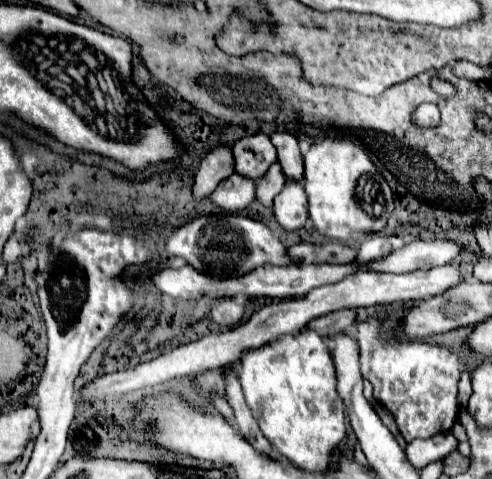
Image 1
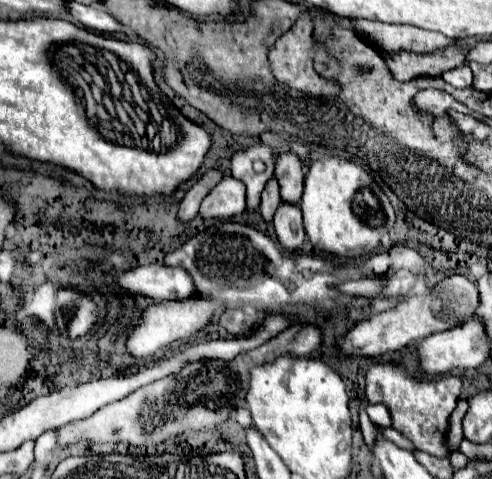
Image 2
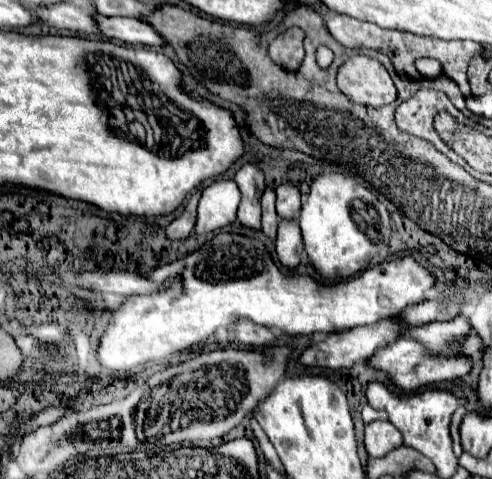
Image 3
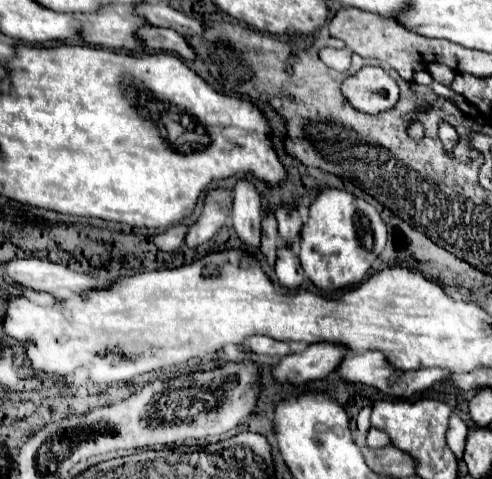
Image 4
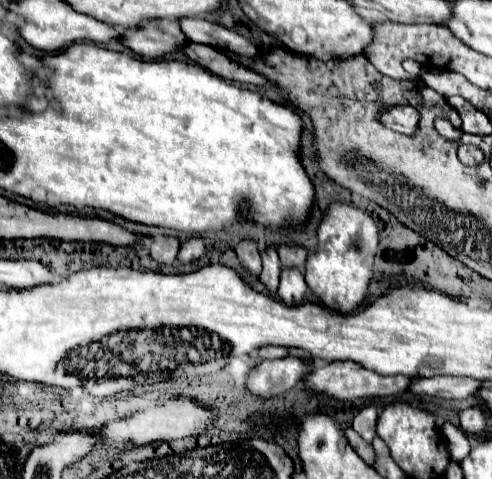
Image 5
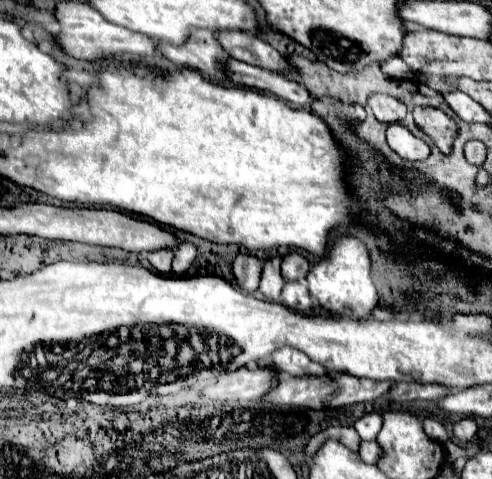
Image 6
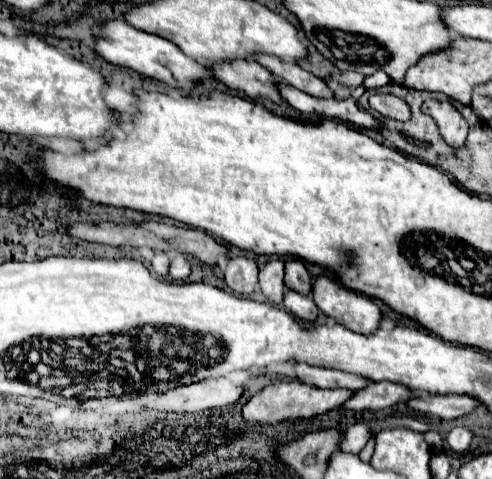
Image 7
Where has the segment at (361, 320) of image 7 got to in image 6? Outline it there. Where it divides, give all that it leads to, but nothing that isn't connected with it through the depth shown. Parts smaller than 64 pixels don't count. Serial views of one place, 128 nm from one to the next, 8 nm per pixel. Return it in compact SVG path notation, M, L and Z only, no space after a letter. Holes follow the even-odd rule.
M338 238L326 258L322 258L308 272L308 290L310 296L318 300L322 308L334 314L350 314L354 318L368 318L372 310L378 306L378 294L370 276L370 258L368 248L352 238Z

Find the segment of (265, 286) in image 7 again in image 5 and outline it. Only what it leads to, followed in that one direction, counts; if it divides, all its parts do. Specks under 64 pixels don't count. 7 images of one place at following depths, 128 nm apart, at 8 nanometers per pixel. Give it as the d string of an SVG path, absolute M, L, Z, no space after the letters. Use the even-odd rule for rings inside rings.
M266 250L264 252L260 280L266 286L266 290L274 296L276 290L278 290L278 282L280 282L280 260L278 260L276 250Z

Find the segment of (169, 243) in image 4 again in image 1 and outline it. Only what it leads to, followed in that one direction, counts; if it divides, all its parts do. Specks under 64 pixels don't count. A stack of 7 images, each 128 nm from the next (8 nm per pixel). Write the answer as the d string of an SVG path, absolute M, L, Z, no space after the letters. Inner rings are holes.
M228 146L210 150L194 176L194 186L192 186L194 200L208 198L210 192L232 172L234 172L234 158L232 158L232 150Z

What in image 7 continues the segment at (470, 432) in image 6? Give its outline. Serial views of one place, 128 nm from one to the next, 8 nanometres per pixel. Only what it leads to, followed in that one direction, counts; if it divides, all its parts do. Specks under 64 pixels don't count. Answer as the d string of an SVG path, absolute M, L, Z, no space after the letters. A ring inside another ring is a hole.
M456 426L450 430L448 434L448 446L456 452L456 454L462 454L468 446L470 446L470 440L472 440L472 434L464 428L464 426Z

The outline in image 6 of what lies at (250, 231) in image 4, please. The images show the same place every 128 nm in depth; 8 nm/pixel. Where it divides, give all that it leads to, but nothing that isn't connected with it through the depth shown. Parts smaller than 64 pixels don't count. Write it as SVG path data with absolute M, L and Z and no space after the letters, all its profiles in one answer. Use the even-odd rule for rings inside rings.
M240 254L232 262L232 274L236 278L238 288L242 288L244 292L256 292L262 274L262 264L252 254Z

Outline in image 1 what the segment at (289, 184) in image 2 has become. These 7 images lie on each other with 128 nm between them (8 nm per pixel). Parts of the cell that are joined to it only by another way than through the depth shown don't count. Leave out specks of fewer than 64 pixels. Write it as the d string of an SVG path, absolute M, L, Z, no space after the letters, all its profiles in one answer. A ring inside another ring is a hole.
M274 132L270 136L272 144L276 146L278 150L278 164L282 166L282 172L288 180L296 180L300 182L302 180L302 154L300 154L300 148L298 148L298 142L292 134L288 132Z

